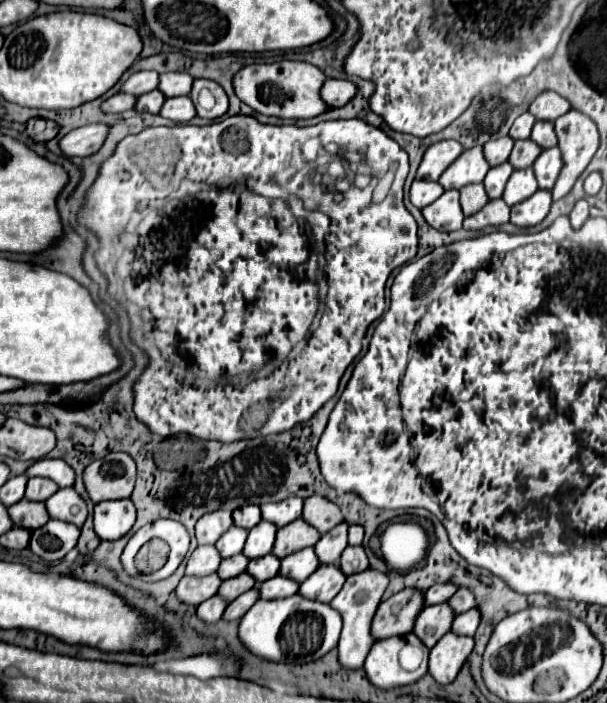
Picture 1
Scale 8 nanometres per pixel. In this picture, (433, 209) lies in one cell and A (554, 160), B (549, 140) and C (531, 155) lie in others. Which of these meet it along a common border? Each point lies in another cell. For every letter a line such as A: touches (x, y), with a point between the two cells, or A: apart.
A: apart
B: apart
C: apart

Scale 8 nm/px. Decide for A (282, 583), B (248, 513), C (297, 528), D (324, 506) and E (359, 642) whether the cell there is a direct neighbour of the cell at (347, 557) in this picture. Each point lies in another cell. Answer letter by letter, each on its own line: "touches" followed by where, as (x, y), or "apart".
A: apart
B: apart
C: apart
D: apart
E: touches (358, 572)

